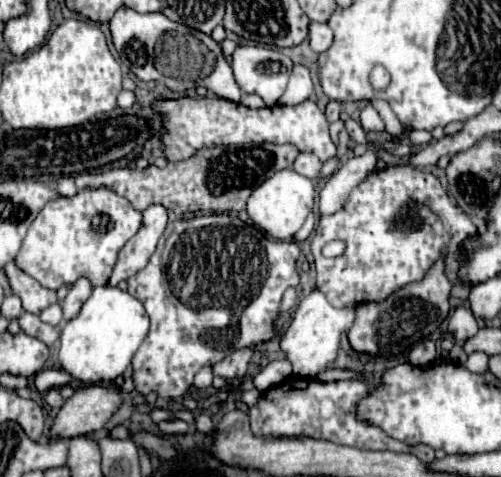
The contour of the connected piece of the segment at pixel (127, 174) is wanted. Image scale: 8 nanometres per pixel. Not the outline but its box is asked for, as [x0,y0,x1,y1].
[74,143,298,213]

